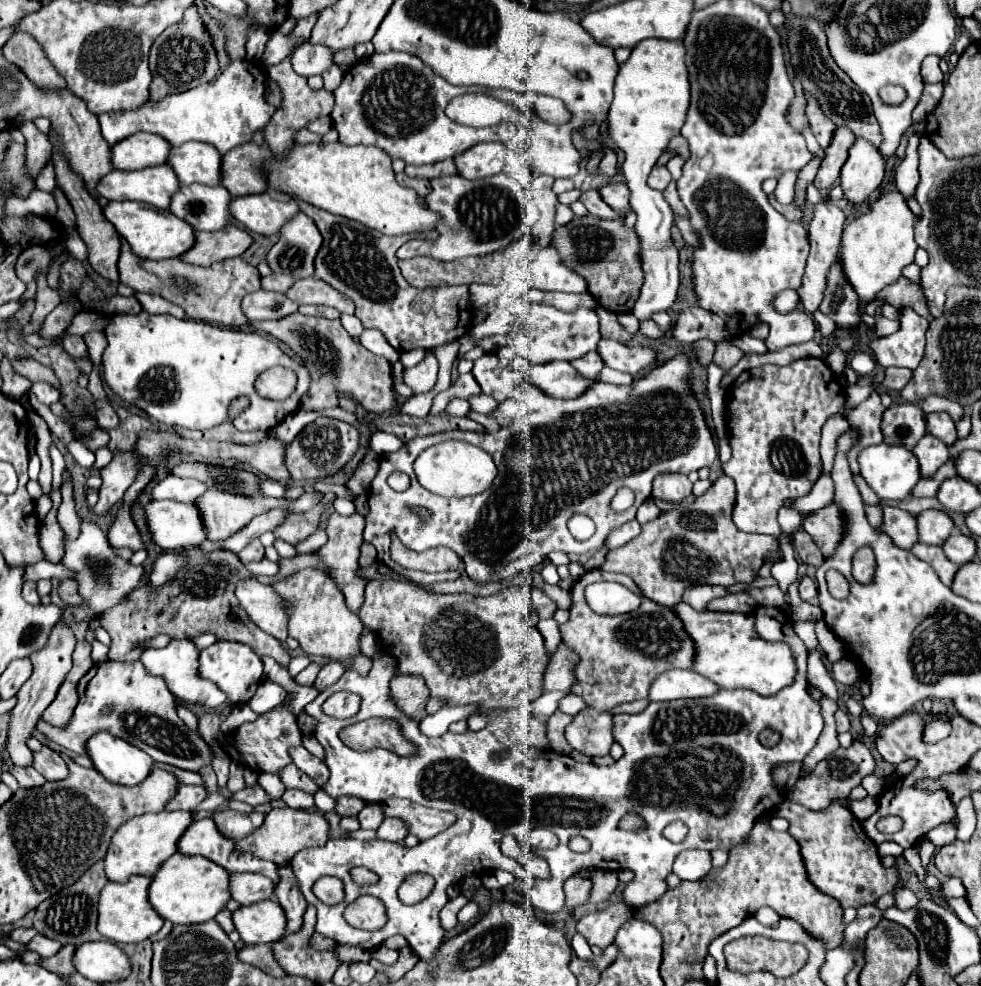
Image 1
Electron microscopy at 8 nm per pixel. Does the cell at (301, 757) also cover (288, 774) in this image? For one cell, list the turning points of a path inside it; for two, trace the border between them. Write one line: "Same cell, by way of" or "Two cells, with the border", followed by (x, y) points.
Two cells, with the border (290, 762), (300, 768), (303, 773), (310, 776), (320, 788)

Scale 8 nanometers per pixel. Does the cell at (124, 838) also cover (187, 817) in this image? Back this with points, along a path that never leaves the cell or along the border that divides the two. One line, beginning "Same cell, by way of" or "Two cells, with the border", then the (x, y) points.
Same cell, by way of (155, 834)

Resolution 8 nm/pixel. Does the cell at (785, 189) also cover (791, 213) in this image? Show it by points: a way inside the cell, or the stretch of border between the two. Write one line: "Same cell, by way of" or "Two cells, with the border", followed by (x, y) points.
Two cells, with the border (772, 197), (775, 198), (780, 204), (793, 205)

